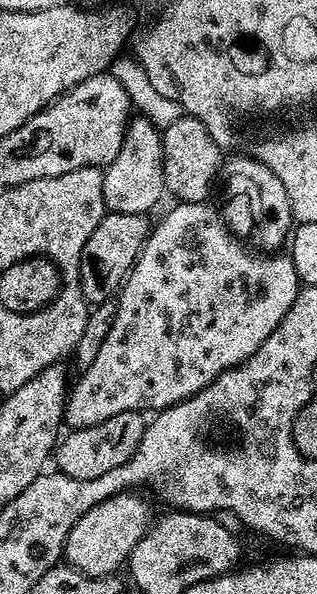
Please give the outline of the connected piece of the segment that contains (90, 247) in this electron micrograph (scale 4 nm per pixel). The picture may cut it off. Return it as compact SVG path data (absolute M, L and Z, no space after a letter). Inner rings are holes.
M106 211L101 222L97 222L97 230L89 234L89 242L85 242L85 250L81 250L79 281L88 305L104 304L122 288L153 227L152 221L147 219L148 217L141 213Z

